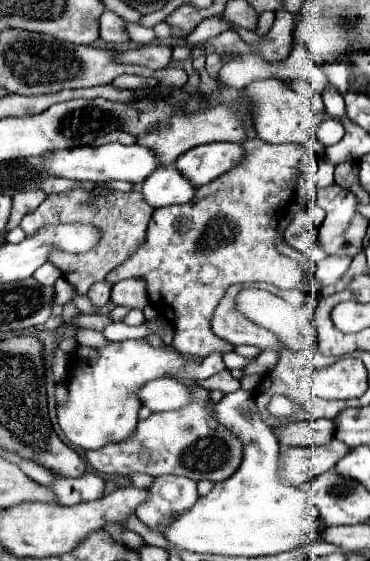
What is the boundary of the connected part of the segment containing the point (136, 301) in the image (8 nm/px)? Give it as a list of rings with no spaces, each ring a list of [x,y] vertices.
[[[122,280],[122,282],[114,284],[110,300],[118,306],[130,306],[130,308],[148,306],[144,280]]]

